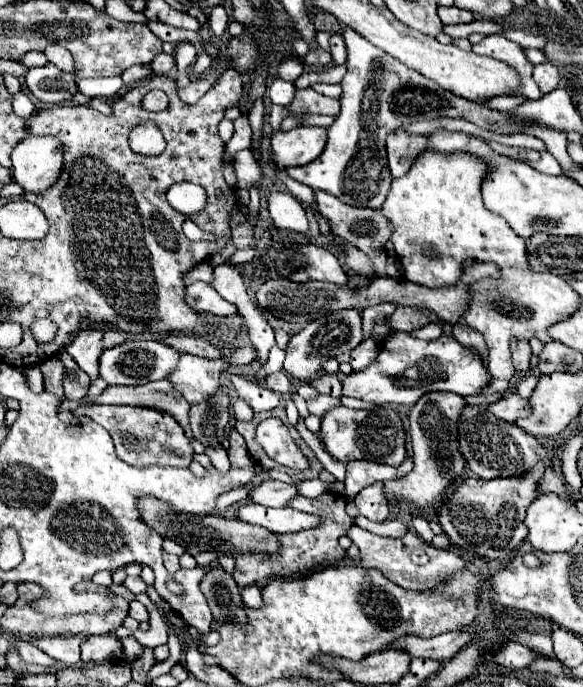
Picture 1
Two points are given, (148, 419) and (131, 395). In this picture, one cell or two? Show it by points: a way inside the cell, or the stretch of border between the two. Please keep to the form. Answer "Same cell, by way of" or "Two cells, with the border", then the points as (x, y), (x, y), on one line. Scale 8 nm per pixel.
Two cells, with the border (119, 406), (147, 407), (148, 409), (159, 410), (159, 412), (172, 416), (182, 426), (185, 436), (193, 447), (194, 454)

